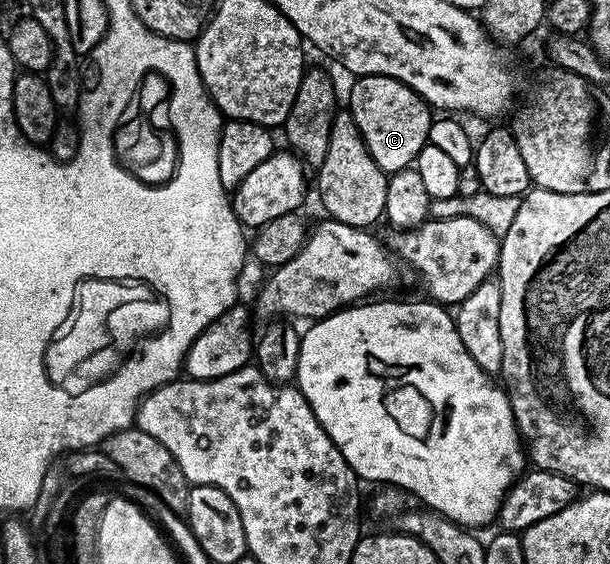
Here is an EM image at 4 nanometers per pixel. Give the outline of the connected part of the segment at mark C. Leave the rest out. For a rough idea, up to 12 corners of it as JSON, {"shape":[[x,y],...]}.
{"shape":[[359,77],[348,111],[377,167],[411,168],[431,106],[391,77]]}

